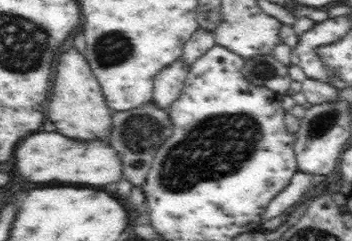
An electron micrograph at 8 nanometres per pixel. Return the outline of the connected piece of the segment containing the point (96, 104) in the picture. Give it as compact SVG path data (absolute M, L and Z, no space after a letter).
M69 42L69 49L59 55L59 63L55 67L55 83L49 103L47 103L47 117L55 124L57 132L64 137L76 139L76 141L100 141L109 142L109 133L113 127L111 116L109 116L108 105L102 94L98 79L91 71L84 52Z

